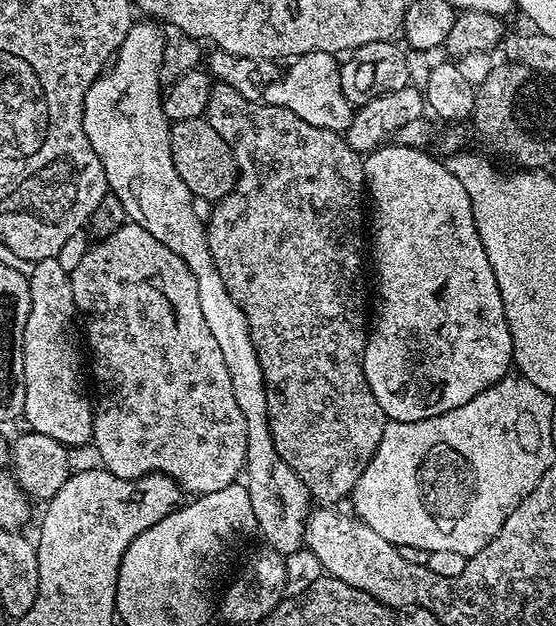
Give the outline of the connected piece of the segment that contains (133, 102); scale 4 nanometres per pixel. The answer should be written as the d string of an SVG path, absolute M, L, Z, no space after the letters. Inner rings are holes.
M137 21L120 36L107 69L85 88L81 128L103 165L109 191L123 203L128 222L147 229L155 241L163 241L163 245L167 245L175 257L182 259L195 277L199 309L203 309L207 329L211 329L223 352L223 365L227 365L227 373L231 376L235 405L239 405L239 413L243 413L243 421L247 421L243 482L251 493L257 531L269 542L266 544L272 550L288 556L300 550L305 542L305 522L309 519L311 496L303 481L299 481L295 469L283 461L275 447L269 428L265 378L251 341L247 317L243 309L235 305L231 293L227 293L227 285L223 285L223 277L219 277L219 269L215 269L211 249L205 240L205 223L193 208L195 197L187 185L183 185L175 169L175 161L171 161L171 122L165 115L160 81L160 63L167 35L160 29L156 22Z

